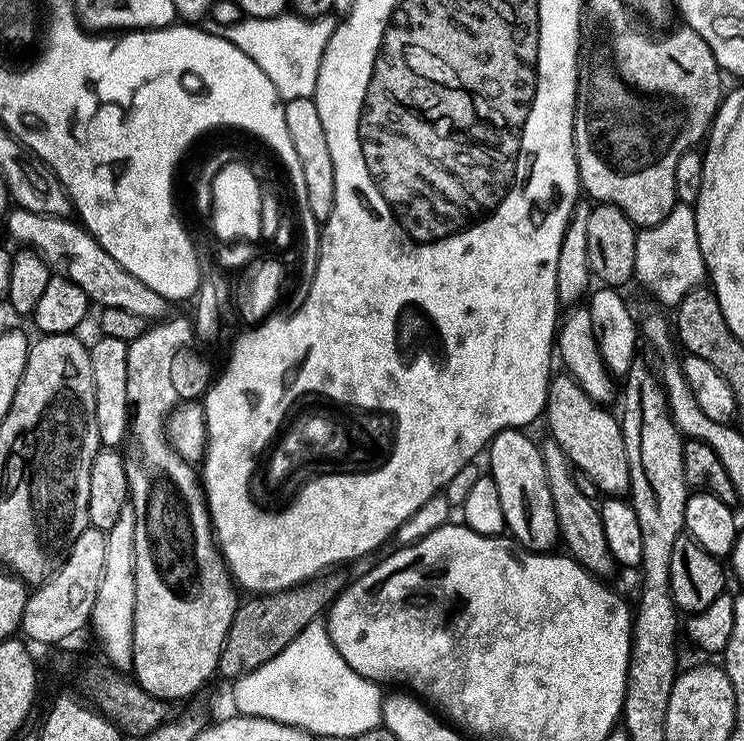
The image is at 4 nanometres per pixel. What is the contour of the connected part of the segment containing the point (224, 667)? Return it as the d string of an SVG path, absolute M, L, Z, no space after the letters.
M341 566L317 576L305 585L271 596L254 596L237 609L220 659L219 675L234 682L280 656L310 624L316 622L353 583L353 569Z

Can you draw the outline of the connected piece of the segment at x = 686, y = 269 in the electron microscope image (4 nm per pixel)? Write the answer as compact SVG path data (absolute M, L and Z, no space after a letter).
M678 204L658 227L639 231L636 244L635 281L669 310L679 308L687 296L707 281L707 268L697 234L697 218L691 205Z

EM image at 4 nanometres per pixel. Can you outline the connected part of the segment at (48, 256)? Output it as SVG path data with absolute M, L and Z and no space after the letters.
M13 209L5 221L9 234L20 246L31 248L53 269L57 268L67 279L75 282L88 296L89 301L100 308L127 310L150 324L165 321L170 315L171 301L154 293L148 286L134 278L122 266L110 258L87 231L73 219L31 214L24 209Z

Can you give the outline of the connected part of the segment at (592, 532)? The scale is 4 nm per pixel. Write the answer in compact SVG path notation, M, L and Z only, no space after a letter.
M548 438L542 444L544 461L546 462L546 478L550 482L550 494L554 498L554 514L558 514L560 538L567 555L578 561L589 574L597 578L609 578L618 572L616 559L610 554L610 546L606 543L606 526L602 526L602 514L597 501L586 498L582 490L578 490L577 471L572 467L570 458L558 446L556 441Z

